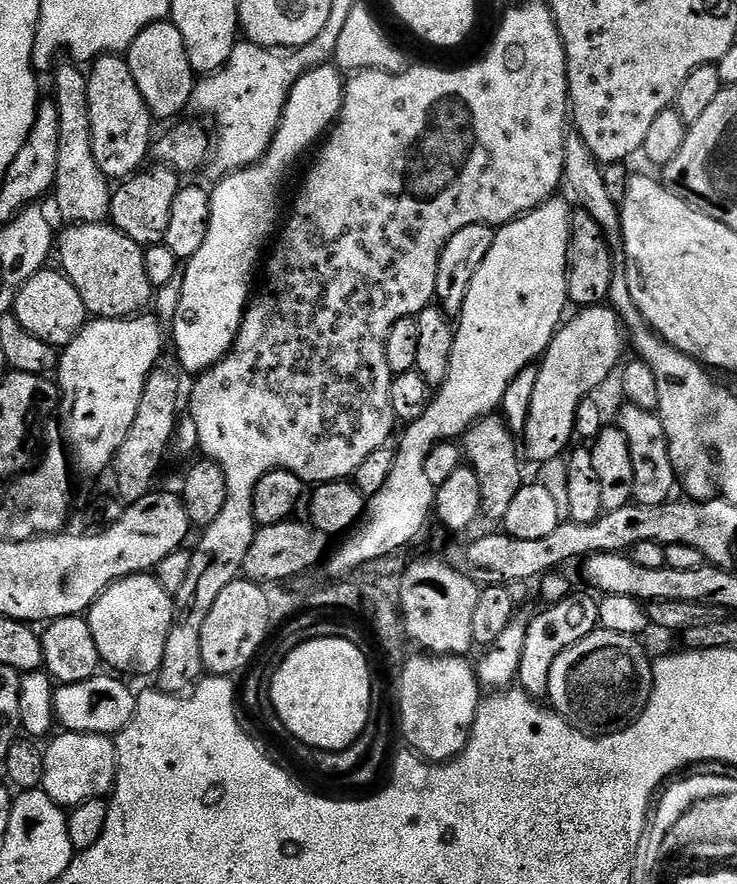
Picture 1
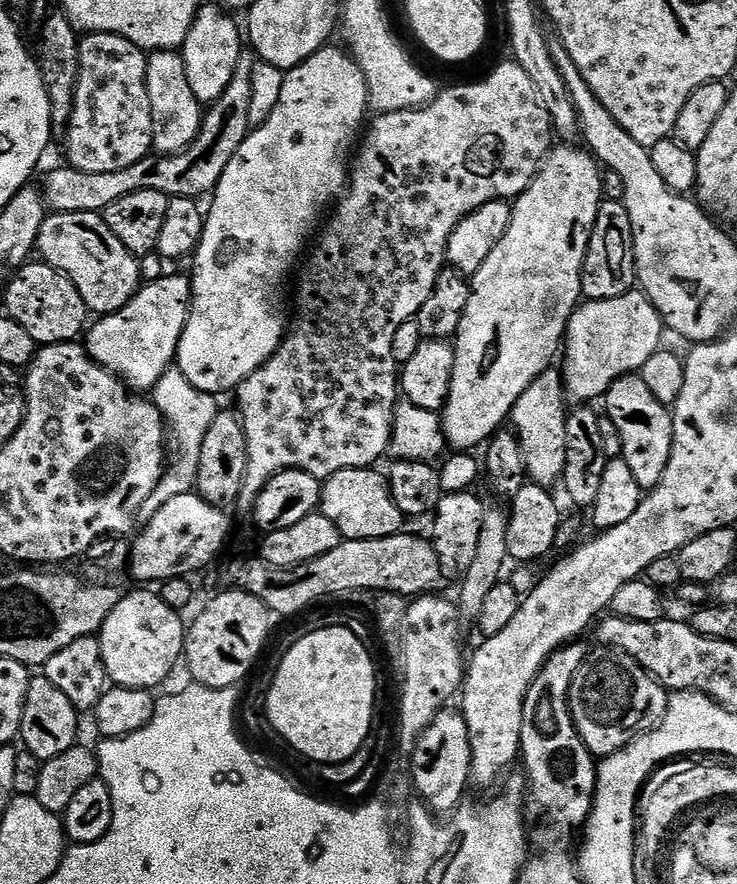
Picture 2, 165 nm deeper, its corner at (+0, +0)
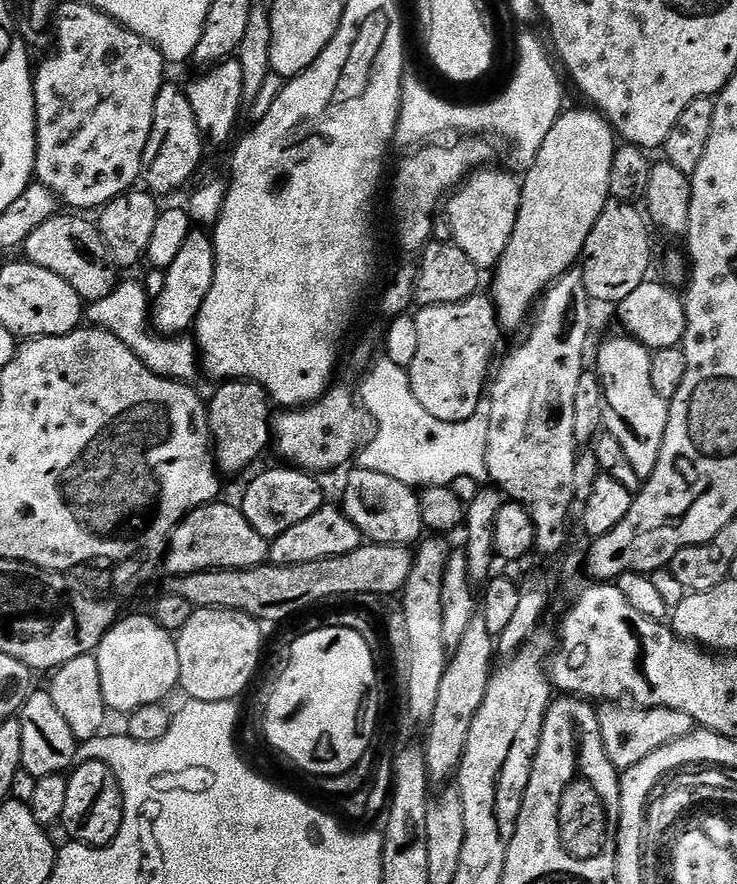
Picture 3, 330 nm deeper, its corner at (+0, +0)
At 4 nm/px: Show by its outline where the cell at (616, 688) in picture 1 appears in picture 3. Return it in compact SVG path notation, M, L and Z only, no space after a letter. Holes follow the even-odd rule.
M608 702L599 709L598 715L606 754L610 758L611 764L618 770L638 766L638 762L642 762L642 758L654 754L654 750L672 744L675 740L686 738L694 731L694 721L690 718L690 714L682 714L678 710L642 708L625 706L620 702Z

